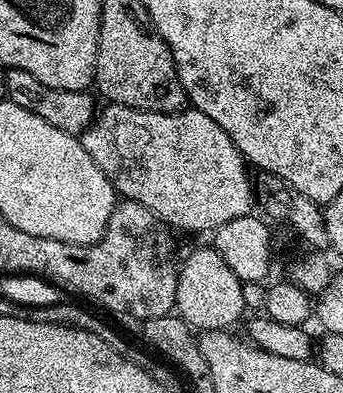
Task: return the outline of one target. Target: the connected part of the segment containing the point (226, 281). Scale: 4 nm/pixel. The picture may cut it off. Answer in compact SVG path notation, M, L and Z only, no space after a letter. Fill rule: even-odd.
M215 247L196 249L185 261L183 258L176 278L178 291L175 312L193 330L228 329L240 316L245 316L242 282L234 271L230 271L230 267L226 267L226 259L218 255Z

